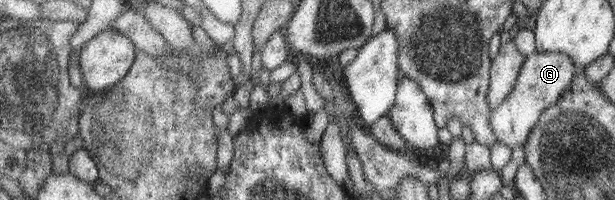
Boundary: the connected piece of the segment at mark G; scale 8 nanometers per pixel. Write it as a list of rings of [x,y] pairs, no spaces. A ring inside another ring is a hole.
[[[532,52],[526,61],[513,93],[500,105],[491,118],[491,126],[497,134],[497,141],[510,149],[525,146],[532,131],[538,126],[544,111],[559,103],[574,83],[581,69],[566,54]]]

